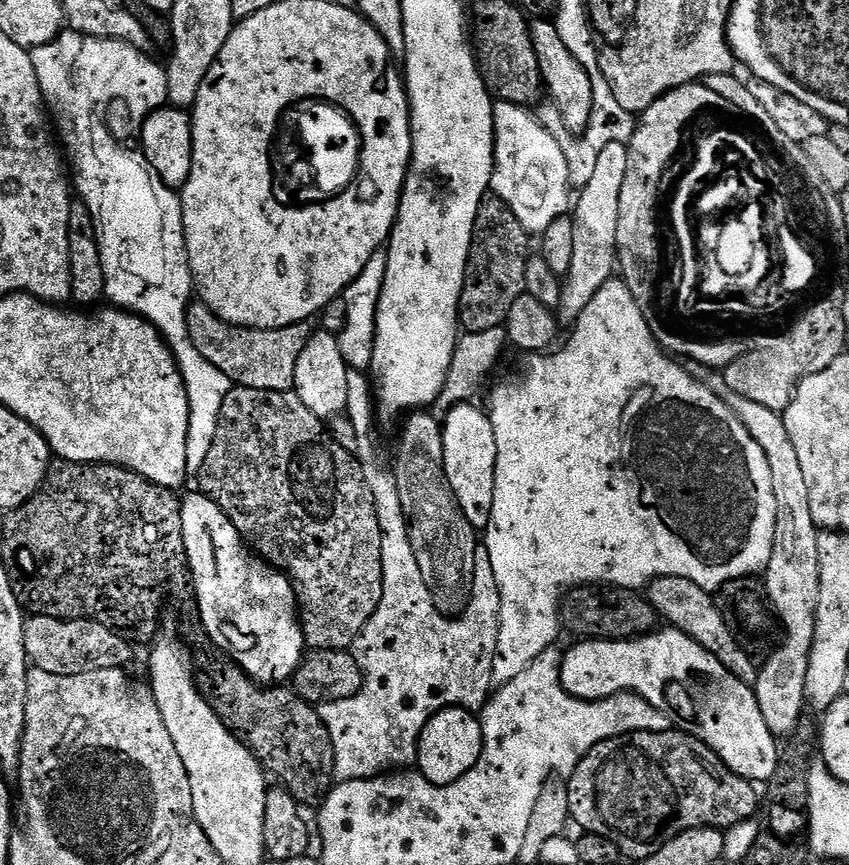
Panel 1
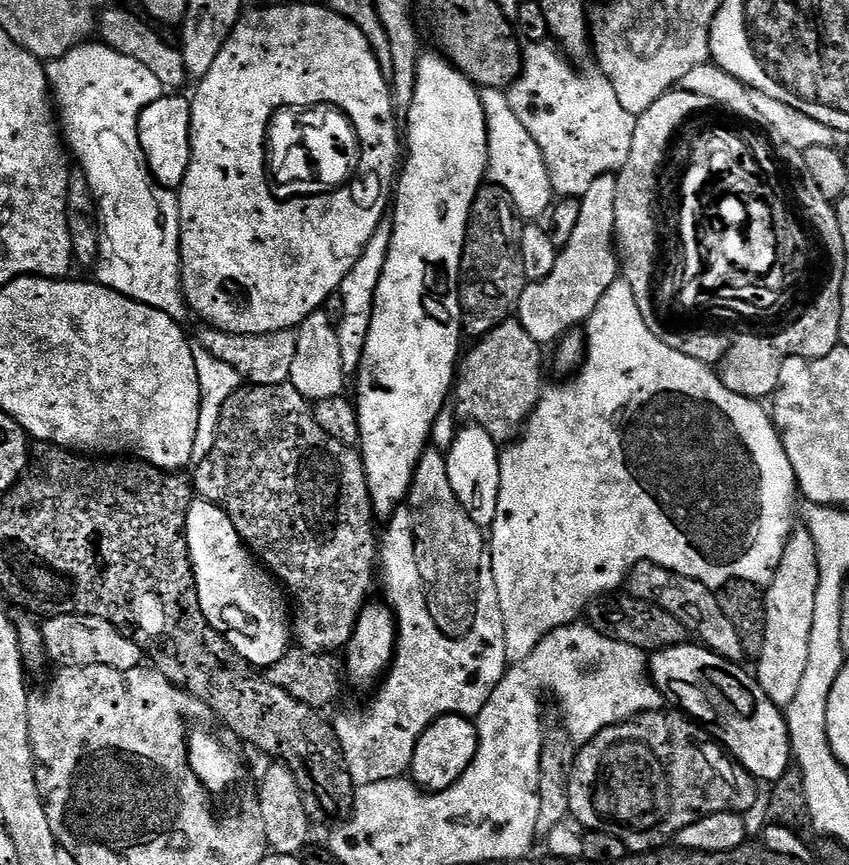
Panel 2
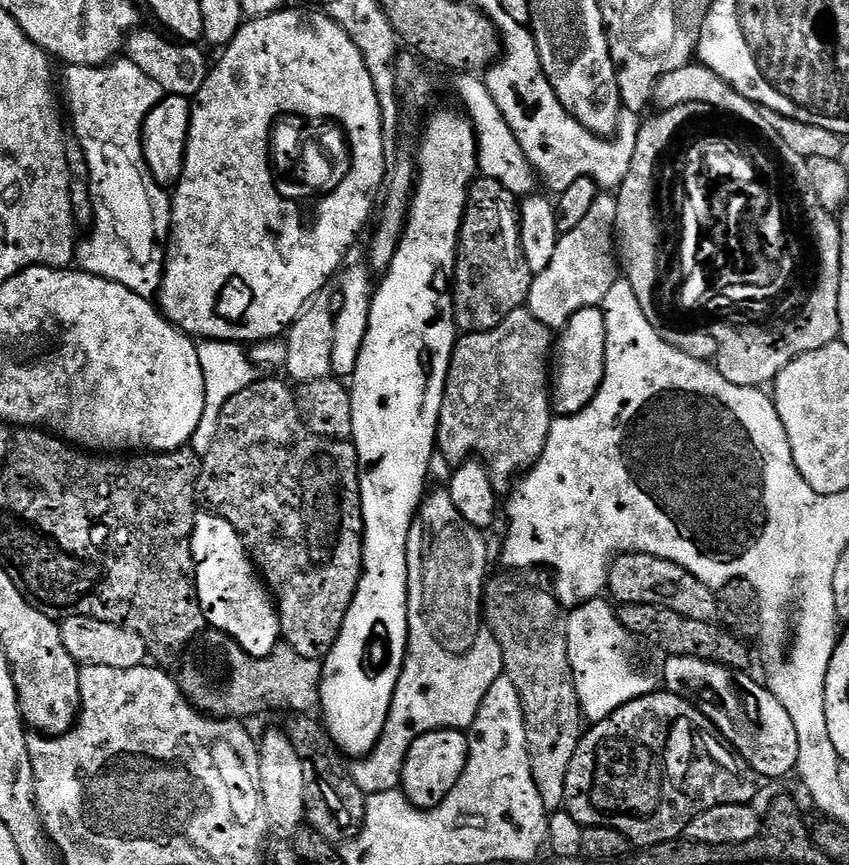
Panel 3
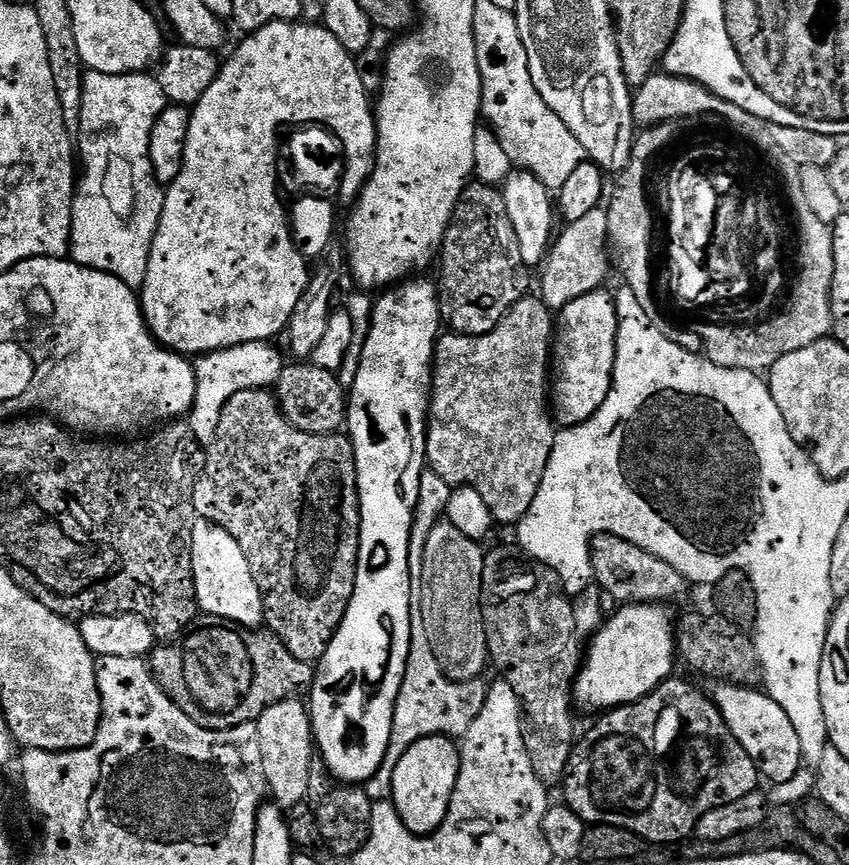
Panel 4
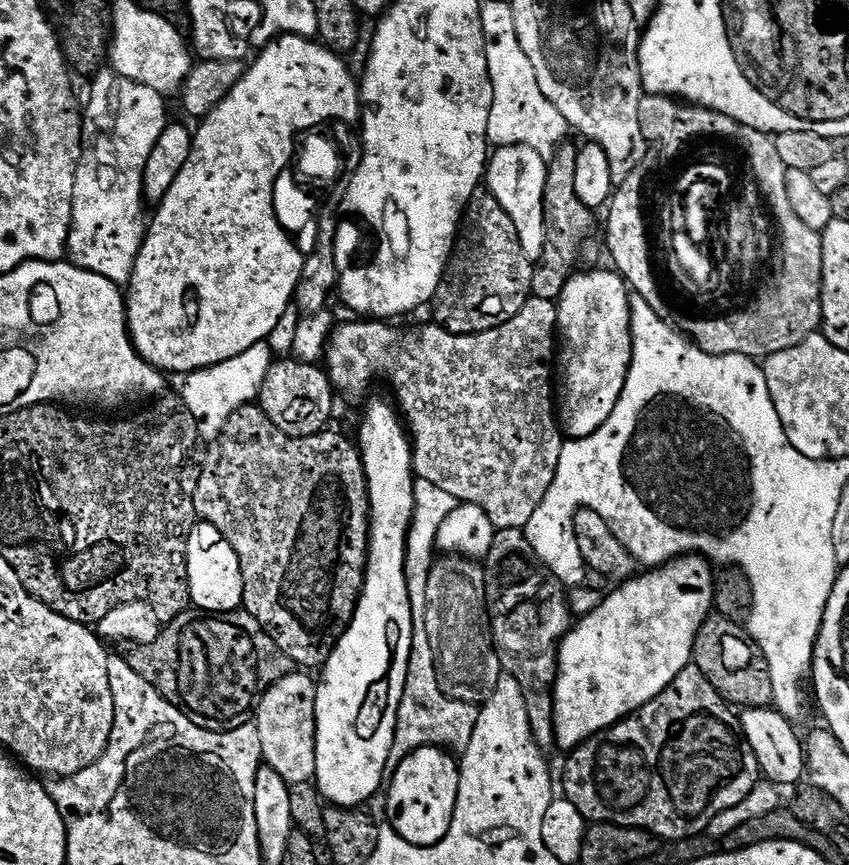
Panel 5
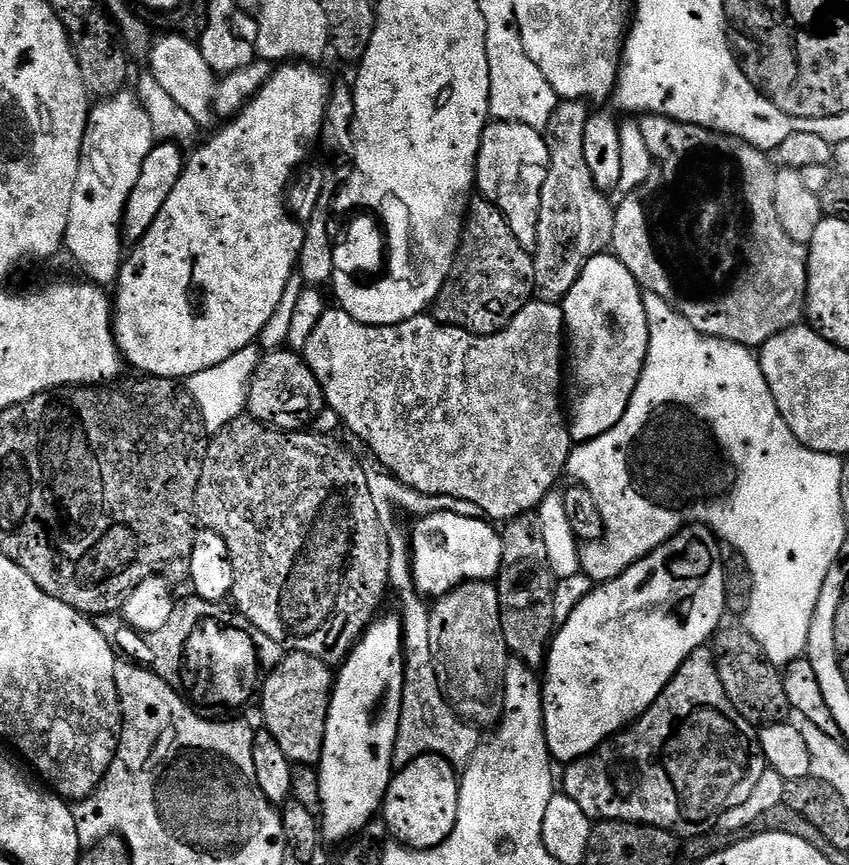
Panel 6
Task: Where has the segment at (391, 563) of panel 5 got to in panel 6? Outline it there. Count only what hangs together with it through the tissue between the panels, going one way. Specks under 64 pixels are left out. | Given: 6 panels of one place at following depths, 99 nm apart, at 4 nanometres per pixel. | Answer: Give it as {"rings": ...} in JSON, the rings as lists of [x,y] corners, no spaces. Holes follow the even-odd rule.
{"rings":[[[381,615],[372,621],[351,652],[339,665],[332,685],[332,701],[328,707],[326,738],[320,755],[320,806],[322,836],[325,841],[355,837],[373,823],[372,816],[381,811],[384,796],[392,784],[392,755],[400,725],[400,703],[404,697],[404,624],[399,615]]]}

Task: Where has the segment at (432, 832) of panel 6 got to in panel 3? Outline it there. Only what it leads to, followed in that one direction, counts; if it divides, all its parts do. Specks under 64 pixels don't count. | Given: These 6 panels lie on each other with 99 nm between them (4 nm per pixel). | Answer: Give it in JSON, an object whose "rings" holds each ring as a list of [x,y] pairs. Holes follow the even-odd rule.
{"rings":[[[443,728],[430,734],[422,734],[410,746],[404,759],[404,769],[400,779],[400,788],[405,798],[415,808],[433,808],[438,806],[458,786],[458,778],[462,778],[462,770],[466,770],[468,761],[468,738],[459,728]]]}

